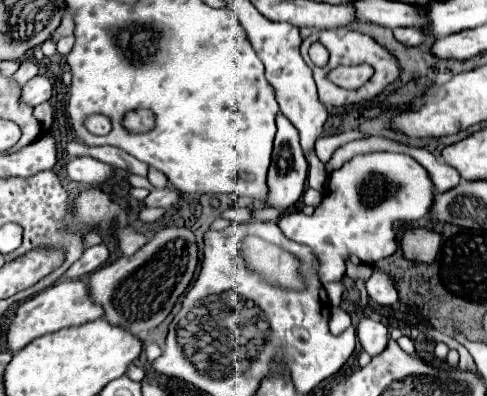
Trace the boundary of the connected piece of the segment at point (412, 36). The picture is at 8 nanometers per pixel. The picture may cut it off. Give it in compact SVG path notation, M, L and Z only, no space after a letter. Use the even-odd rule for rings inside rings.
M394 28L394 36L406 46L420 46L426 38L422 28Z

